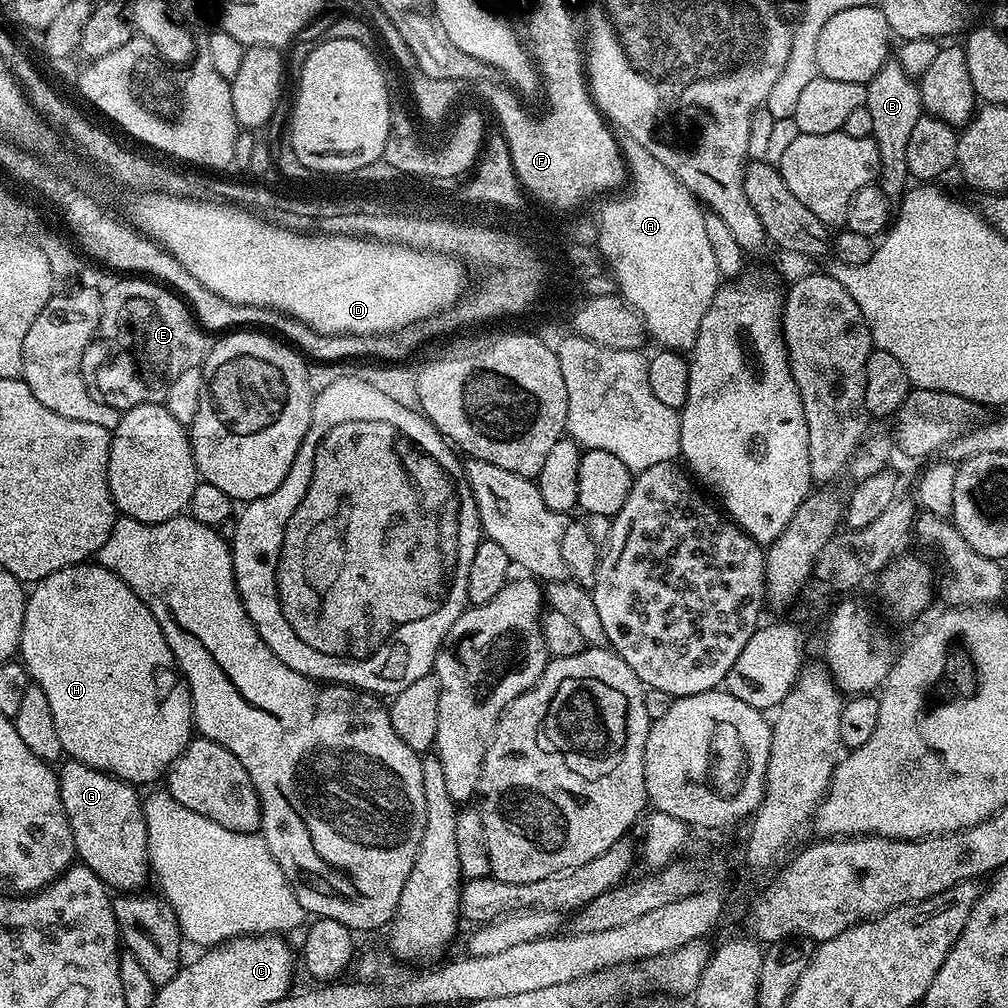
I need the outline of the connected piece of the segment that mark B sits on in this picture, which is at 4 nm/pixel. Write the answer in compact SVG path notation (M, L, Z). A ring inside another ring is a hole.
M895 60L884 64L868 85L867 102L865 107L873 120L872 138L878 146L880 175L878 183L889 201L897 203L907 191L910 177L906 166L907 140L910 139L911 131L923 115L920 87L913 77L905 74L899 63Z

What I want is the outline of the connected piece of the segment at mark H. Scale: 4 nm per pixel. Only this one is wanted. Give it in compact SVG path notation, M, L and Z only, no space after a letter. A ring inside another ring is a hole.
M85 562L75 564L69 568L58 570L50 574L44 580L35 581L36 588L27 593L24 601L24 621L22 622L22 634L18 649L19 659L27 669L27 674L46 694L46 702L50 702L50 714L54 714L54 730L58 730L58 742L62 742L65 757L82 762L99 772L108 772L119 780L125 780L127 784L141 786L156 780L167 773L169 766L175 764L182 750L194 736L194 721L192 719L192 696L188 693L188 683L180 674L180 668L176 664L174 654L166 642L166 638L160 629L160 623L150 614L150 610L122 582L122 578L115 576L110 570L106 570L99 562Z

